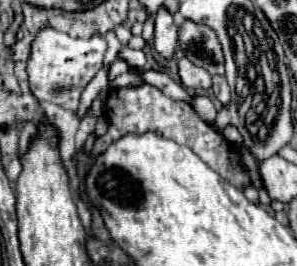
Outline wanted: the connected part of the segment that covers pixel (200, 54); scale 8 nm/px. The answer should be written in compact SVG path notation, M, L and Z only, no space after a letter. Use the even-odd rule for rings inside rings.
M185 20L185 24L181 26L181 32L179 32L179 44L181 44L185 56L193 64L205 68L209 74L225 74L221 44L219 44L215 32L209 30L207 26Z

